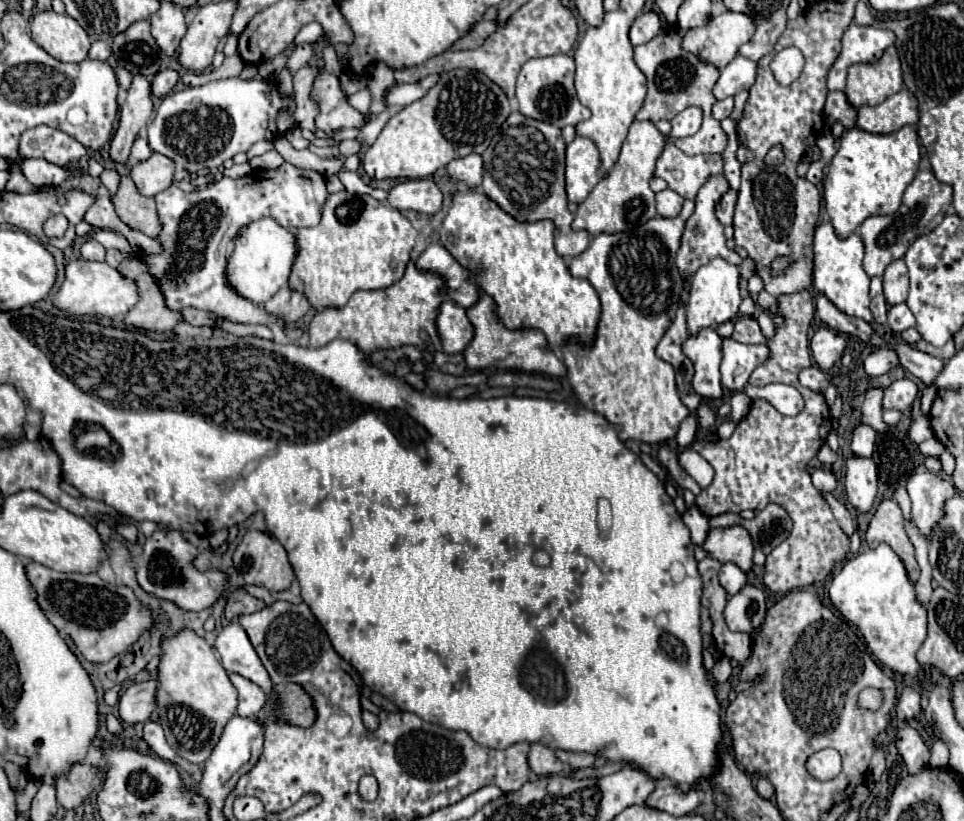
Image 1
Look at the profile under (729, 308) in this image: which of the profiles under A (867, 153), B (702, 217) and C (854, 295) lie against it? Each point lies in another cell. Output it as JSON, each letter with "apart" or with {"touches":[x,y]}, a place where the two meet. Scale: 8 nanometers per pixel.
{"A":"apart","B":{"touches":[710,260]},"C":"apart"}

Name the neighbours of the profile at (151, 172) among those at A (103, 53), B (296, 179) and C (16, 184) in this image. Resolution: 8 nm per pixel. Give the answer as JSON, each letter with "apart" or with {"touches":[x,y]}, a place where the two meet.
{"A":"apart","B":{"touches":[162,190]},"C":"apart"}

